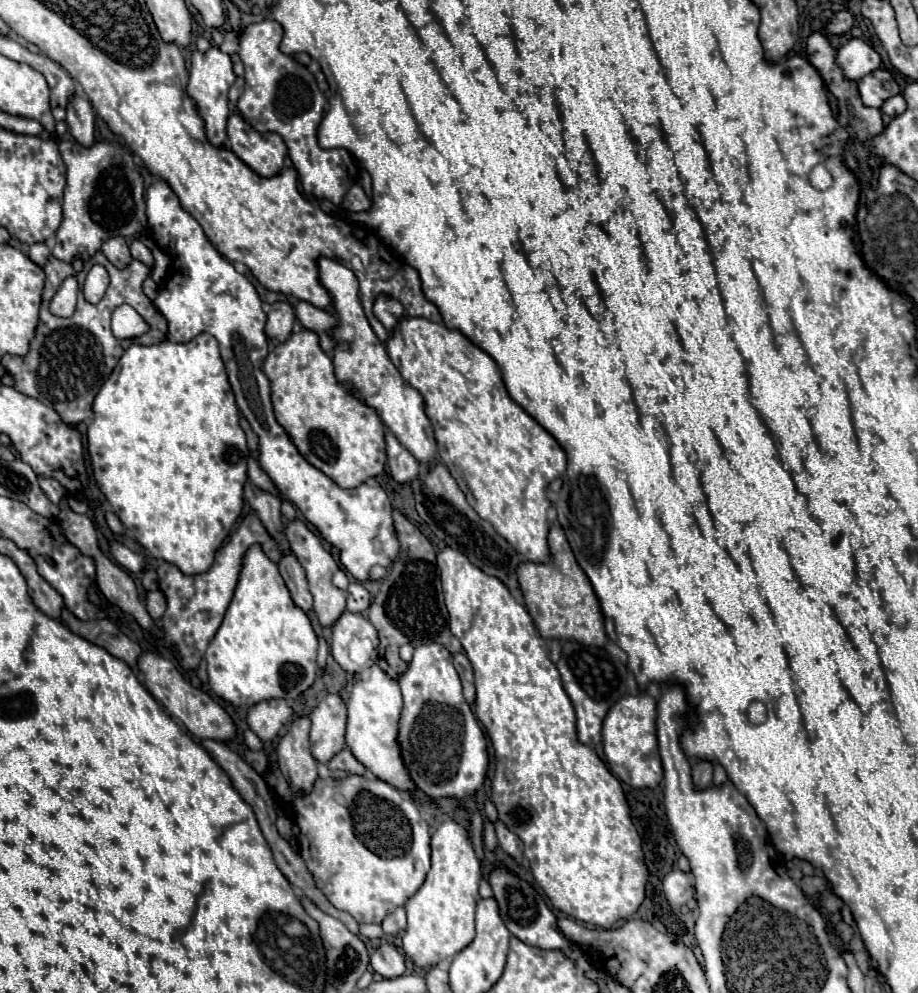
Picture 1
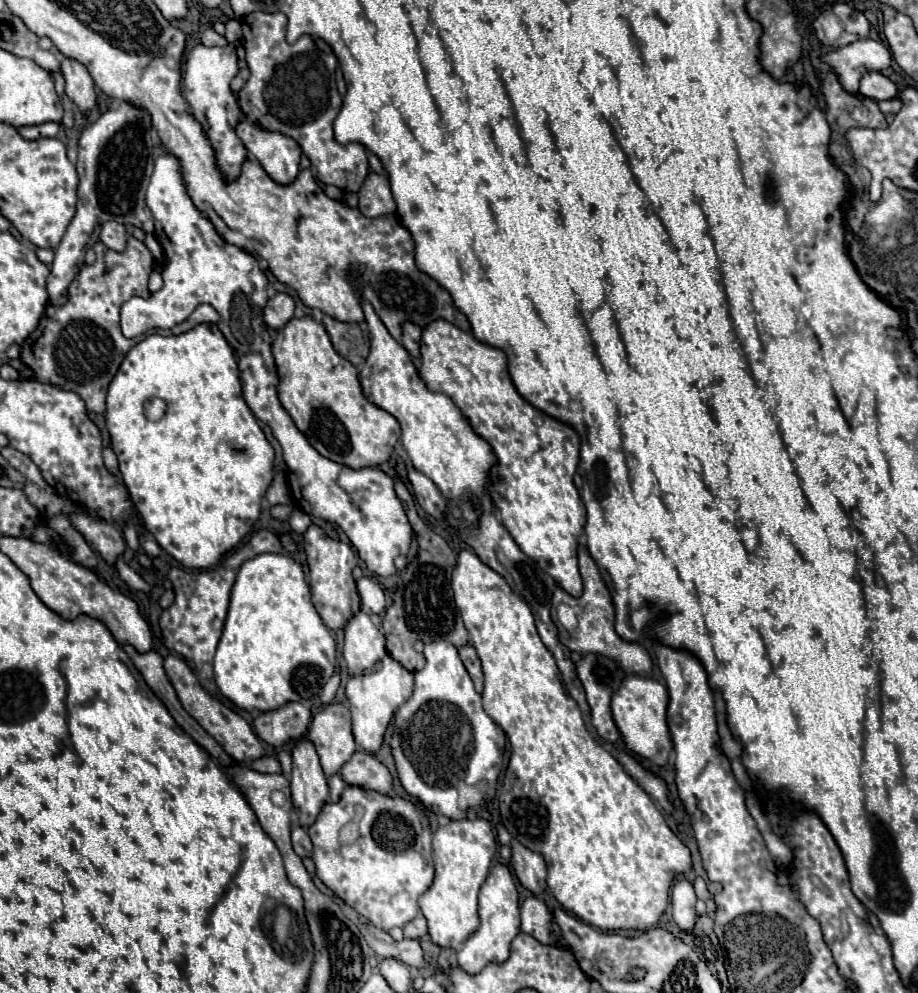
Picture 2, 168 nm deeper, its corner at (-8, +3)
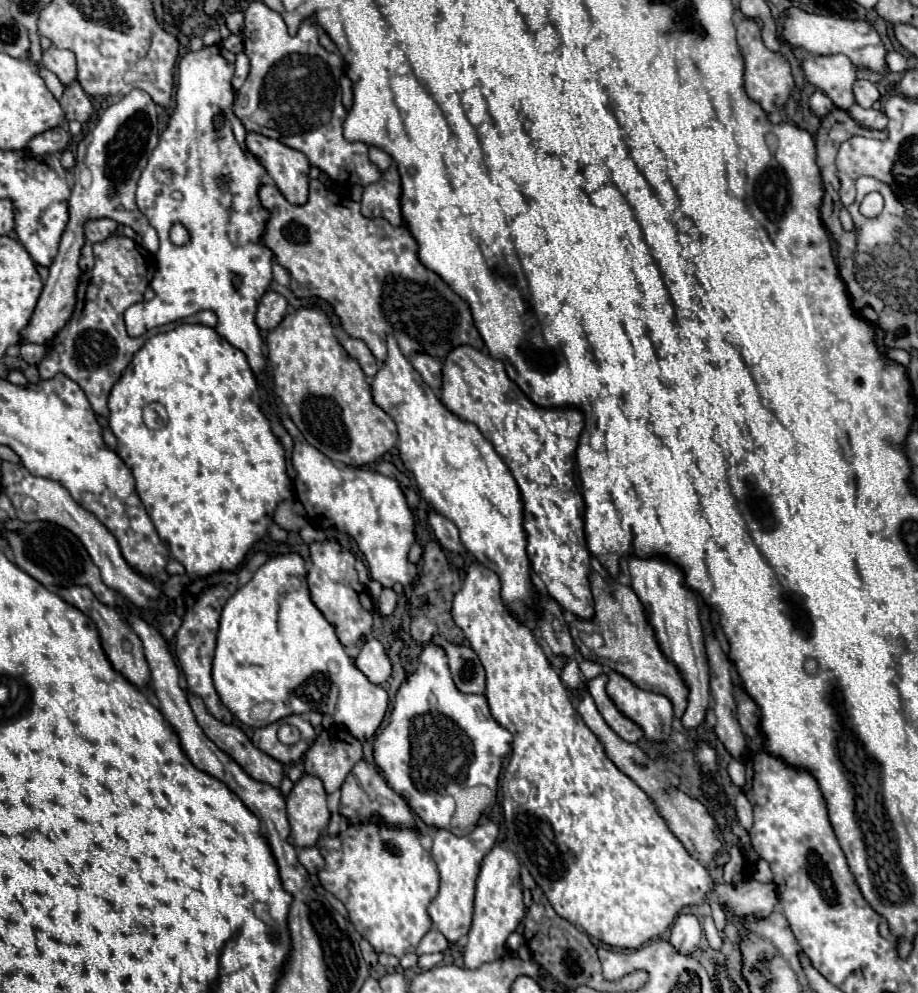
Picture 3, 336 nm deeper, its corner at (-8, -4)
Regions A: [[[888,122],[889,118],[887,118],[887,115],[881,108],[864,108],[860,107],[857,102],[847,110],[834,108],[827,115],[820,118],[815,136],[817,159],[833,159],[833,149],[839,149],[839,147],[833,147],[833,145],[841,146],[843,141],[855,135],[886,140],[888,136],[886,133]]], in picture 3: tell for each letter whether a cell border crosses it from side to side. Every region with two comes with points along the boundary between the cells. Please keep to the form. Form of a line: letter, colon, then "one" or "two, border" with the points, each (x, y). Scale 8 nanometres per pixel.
A: two, border (846, 112), (864, 126), (885, 130)

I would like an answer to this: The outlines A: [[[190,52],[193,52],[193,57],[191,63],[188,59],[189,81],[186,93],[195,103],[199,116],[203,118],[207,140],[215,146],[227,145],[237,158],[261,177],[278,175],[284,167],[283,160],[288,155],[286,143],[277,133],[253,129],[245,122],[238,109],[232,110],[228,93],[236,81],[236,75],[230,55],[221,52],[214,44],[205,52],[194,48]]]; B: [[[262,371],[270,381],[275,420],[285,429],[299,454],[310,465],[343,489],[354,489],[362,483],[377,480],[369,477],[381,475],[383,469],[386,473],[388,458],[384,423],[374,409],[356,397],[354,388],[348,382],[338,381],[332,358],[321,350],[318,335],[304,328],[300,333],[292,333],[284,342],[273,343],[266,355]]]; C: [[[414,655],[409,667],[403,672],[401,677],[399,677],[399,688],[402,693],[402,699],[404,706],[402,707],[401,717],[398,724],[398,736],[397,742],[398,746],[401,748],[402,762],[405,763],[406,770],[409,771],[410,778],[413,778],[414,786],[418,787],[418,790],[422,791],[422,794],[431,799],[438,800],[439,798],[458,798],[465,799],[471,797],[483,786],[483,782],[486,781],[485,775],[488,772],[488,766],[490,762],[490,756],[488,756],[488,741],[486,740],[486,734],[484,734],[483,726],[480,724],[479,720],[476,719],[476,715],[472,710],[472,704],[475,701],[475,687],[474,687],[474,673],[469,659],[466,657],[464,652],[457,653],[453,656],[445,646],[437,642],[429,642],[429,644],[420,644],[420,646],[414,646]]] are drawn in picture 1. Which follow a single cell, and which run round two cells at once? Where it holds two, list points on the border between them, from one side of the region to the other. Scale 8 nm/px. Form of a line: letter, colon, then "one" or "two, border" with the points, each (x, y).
A: two, border (231, 109), (226, 122), (227, 144)
B: one
C: two, border (454, 656), (452, 658), (453, 666), (460, 678), (461, 692), (463, 698), (470, 705)

